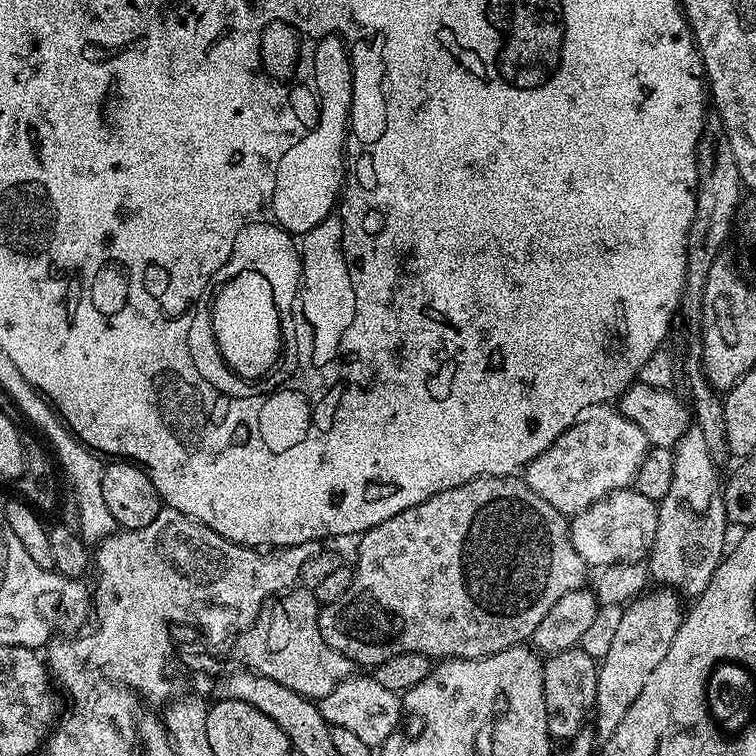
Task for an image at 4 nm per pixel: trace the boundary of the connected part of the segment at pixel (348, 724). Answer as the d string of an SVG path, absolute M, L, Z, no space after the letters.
M353 674L318 702L320 713L333 728L351 730L355 736L362 738L373 749L379 749L397 731L402 713L402 700L397 693L378 686L378 682L368 674Z

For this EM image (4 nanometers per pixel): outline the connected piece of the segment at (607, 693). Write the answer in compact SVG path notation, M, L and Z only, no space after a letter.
M656 586L653 589L653 592L648 590L637 596L624 608L614 643L604 659L599 661L594 732L601 741L608 740L610 734L618 730L622 718L626 718L626 710L630 710L638 694L642 694L642 686L646 686L650 674L654 674L658 662L666 658L666 650L670 650L674 634L678 634L678 626L684 620L686 608L680 605L681 597L668 586Z

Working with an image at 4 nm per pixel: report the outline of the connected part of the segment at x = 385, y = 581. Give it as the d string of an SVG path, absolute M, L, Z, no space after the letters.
M519 475L510 476L479 476L462 486L454 486L450 490L442 490L426 502L418 502L418 506L410 506L394 518L386 518L378 526L374 526L370 534L363 537L360 544L360 572L353 575L352 584L334 602L323 605L320 609L318 626L326 646L338 650L353 665L364 670L375 669L377 664L384 664L390 658L400 656L404 652L419 652L429 658L455 658L458 660L480 660L495 652L506 650L515 644L523 644L535 634L535 628L542 622L550 608L564 594L576 592L585 587L584 571L586 565L583 558L574 550L569 521L564 513L554 510L546 498L538 498L534 490Z

